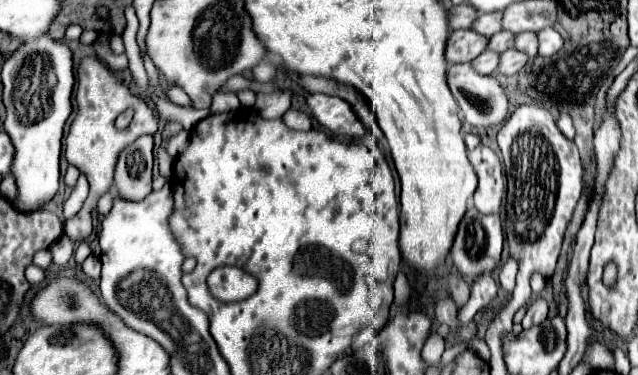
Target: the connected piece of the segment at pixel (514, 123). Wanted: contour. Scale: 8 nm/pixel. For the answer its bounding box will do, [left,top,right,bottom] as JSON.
[485,106,581,352]

